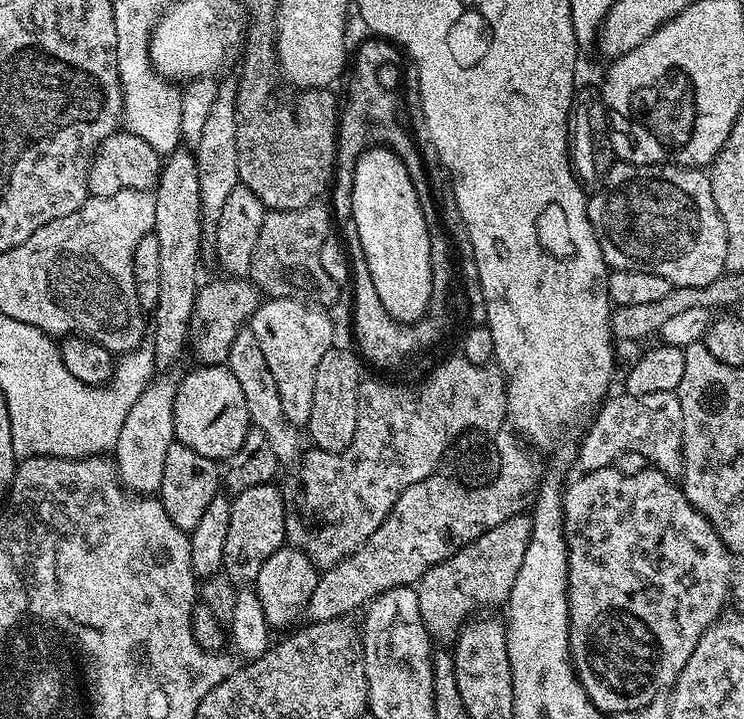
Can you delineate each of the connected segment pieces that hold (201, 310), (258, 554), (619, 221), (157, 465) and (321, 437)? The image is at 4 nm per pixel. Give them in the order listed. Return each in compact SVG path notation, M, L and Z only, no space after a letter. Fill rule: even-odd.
M223 279L212 280L209 284L201 283L193 306L191 327L194 335L190 340L190 348L196 351L196 356L200 359L197 361L204 366L220 366L227 361L234 338L238 338L240 331L251 321L262 303L262 293L251 279Z
M275 483L262 486L250 486L250 490L242 490L231 497L232 509L230 510L230 527L226 533L226 548L224 550L223 575L227 576L237 586L248 586L253 583L262 570L262 562L270 558L277 548L285 547L284 539L284 492L276 489Z
M613 163L608 176L599 188L591 193L588 202L588 217L594 226L594 234L598 238L598 246L602 250L602 258L612 270L642 270L650 274L658 274L666 278L677 288L701 288L710 286L714 278L725 275L726 262L726 226L722 226L722 218L718 214L718 206L714 206L714 194L710 194L710 182L707 171L699 168L682 168L678 164L625 164Z
M160 374L149 380L138 402L134 402L134 407L130 409L130 414L126 414L126 422L122 422L122 434L118 434L114 449L114 463L120 483L130 492L159 493L162 469L166 466L166 450L170 450L176 440L174 398L177 383L177 377L172 377L172 374Z
M334 346L326 350L326 354L322 354L322 362L318 362L318 374L314 374L314 406L310 406L306 436L315 447L324 452L346 450L346 446L350 446L354 438L354 426L358 426L358 390L362 379L362 360L349 348Z

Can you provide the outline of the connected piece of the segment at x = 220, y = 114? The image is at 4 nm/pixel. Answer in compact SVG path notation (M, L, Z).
M229 82L216 92L216 101L208 104L208 113L202 126L200 141L194 145L198 181L201 186L201 210L203 219L215 222L222 214L222 205L230 190L240 183L238 178L238 142L236 141L236 86Z

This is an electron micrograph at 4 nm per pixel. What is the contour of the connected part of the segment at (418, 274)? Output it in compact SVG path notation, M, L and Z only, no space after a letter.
M385 146L369 147L357 160L353 180L352 221L379 301L400 323L413 324L422 319L431 300L432 243L410 174L399 154Z

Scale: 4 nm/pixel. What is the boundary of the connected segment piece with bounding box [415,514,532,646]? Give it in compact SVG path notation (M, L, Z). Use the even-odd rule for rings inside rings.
M531 515L511 516L506 518L506 522L498 522L494 530L486 530L486 534L474 538L474 542L470 542L450 558L438 562L438 566L426 570L420 583L415 585L418 594L418 610L422 610L422 622L426 626L428 635L437 645L451 645L460 635L460 629L481 610L496 610L499 604L500 607L507 605L510 590L514 586L514 578L518 578L518 570L522 570L522 558L526 555L526 546L530 546L531 533Z

